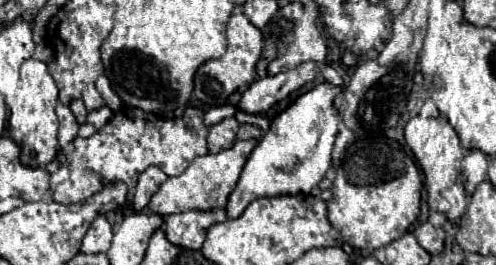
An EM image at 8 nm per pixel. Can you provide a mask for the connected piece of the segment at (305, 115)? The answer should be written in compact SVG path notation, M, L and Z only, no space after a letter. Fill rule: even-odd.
M323 83L297 97L295 103L273 121L265 139L255 147L249 161L245 163L241 181L229 197L225 207L229 219L237 219L245 207L259 197L309 195L309 191L317 187L331 167L331 149L339 125L339 113L333 107L333 97L339 91L339 87Z

